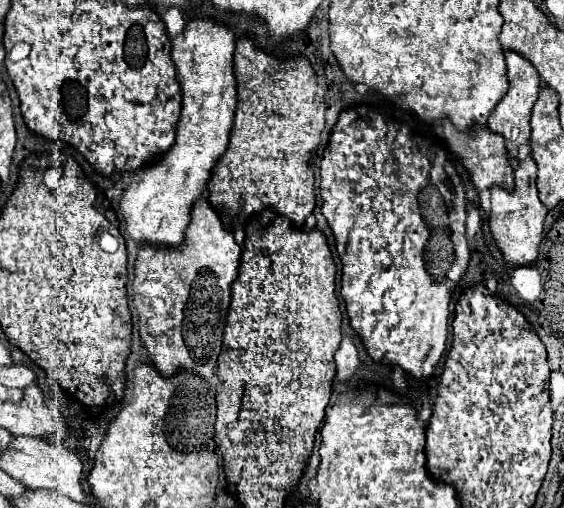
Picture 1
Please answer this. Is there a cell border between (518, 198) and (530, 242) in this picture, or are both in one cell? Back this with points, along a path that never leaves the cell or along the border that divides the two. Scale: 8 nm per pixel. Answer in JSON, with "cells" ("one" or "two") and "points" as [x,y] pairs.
{"cells":"one","points":[[538,210]]}

